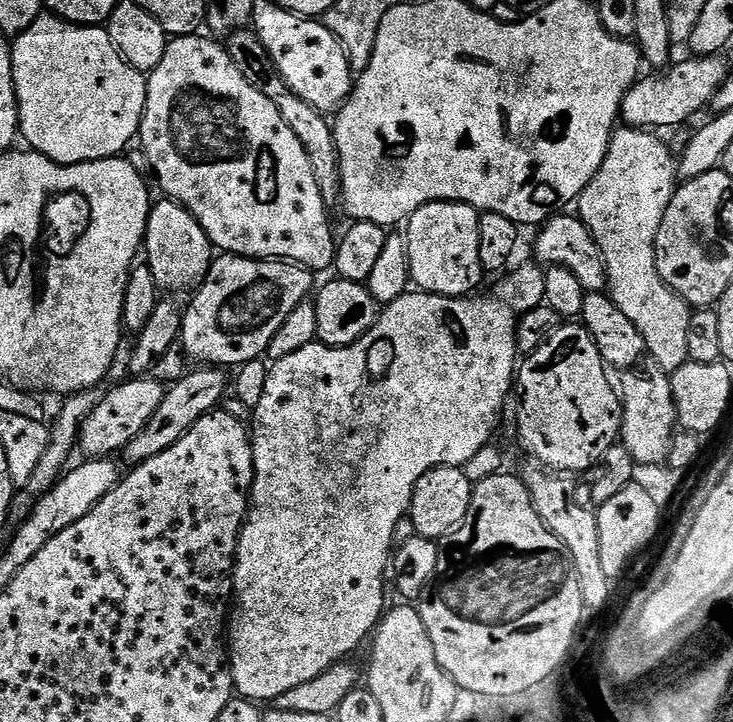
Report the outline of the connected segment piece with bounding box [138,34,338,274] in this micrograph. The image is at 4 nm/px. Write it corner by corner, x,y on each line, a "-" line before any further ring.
204,34
195,36
178,36
169,39
166,54
162,54
162,62
153,72
147,73
148,93
144,117
140,123
138,144
141,144
142,153
147,167
152,167
156,180
160,183
163,195
188,209
188,213
206,230
206,238
212,243
213,249
229,256
246,256
258,260
282,260
289,264
298,264
301,268
319,274
323,268
331,269
336,262
337,237
332,237
332,228
328,225
329,205
324,203
322,194
318,190
318,182
314,182
314,170
310,170
310,158
306,158
306,150
302,150
302,142
298,142
298,134
286,126
282,114
278,114
278,106
270,102
259,90
254,90
246,78
242,78
242,70
234,66
227,47
215,39

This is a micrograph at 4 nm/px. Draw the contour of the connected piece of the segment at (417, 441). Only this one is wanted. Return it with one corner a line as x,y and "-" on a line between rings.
531,263
524,264
521,268
513,267
503,277
505,280
489,296
476,294
471,298
453,298
409,290
386,305
377,315
376,325
358,342
345,348
331,348
313,342
310,346
298,350
298,354
290,354
290,358
277,360
269,367
266,390
262,390
262,402
258,402
250,421
256,477
252,480
244,528
240,531
240,541
236,543
236,562
232,574
234,607
230,612
230,663
232,683
243,699
274,702
278,694
286,694
286,690
294,690
318,678
318,674
322,674
330,666
351,657
348,655
364,639
365,643
373,635
376,625
386,611
384,584
386,588
385,576
394,551
394,526
400,518
409,515
412,491
418,478
435,468
461,467
470,462
470,458
474,458
478,450
493,443
492,435
496,432
500,411
503,410
508,395
511,392
513,395
514,392
514,377
518,372
516,328
520,324
520,317
544,304
545,269
539,263

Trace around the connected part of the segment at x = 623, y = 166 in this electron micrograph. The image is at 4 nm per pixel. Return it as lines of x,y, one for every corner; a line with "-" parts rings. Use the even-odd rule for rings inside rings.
620,126
613,131
612,141
608,144
608,153
602,162
602,166
598,170
598,174
586,186
586,190
582,190
578,201
578,215
584,221
584,225
590,230
590,234
598,242
598,250
604,259
606,266
606,274
608,275
607,291
610,293
612,300
618,306
618,310
622,310
622,314
626,314
626,318
630,318
630,322
634,322
634,326
638,330
638,334
642,334
642,338
646,342
646,346
650,350
650,354
658,362
658,366
666,373
674,373
679,370
682,365
688,363
688,351
686,345
690,338
690,318
692,317
693,309
688,305
681,296
674,294
666,282
662,282
662,278
658,274
656,266
656,232
662,226
662,218
666,214
666,210
672,201
672,194
678,184
678,164
671,152
668,151
667,143
663,139
661,141
659,135
653,134
651,131
643,128
629,128

